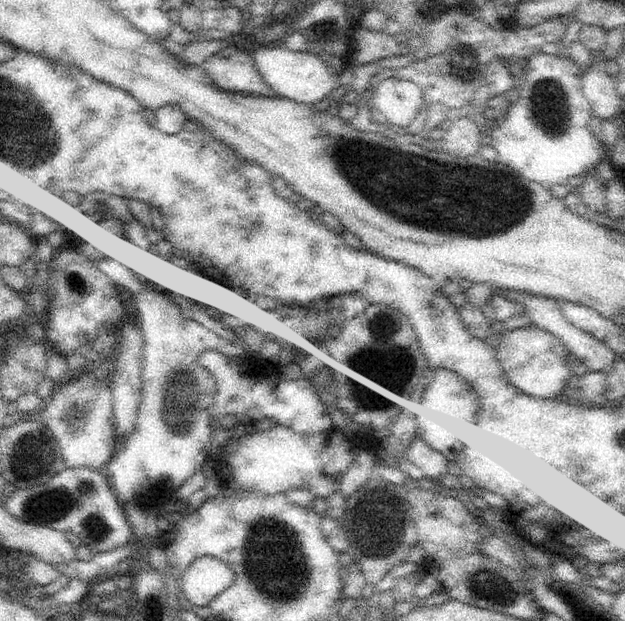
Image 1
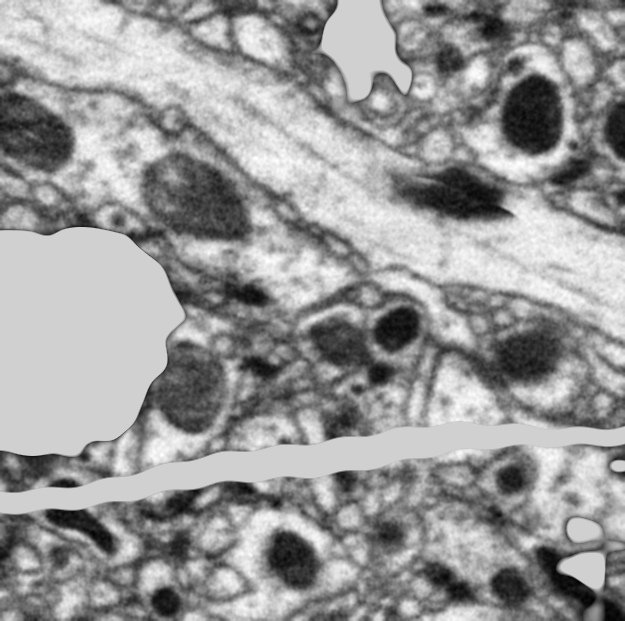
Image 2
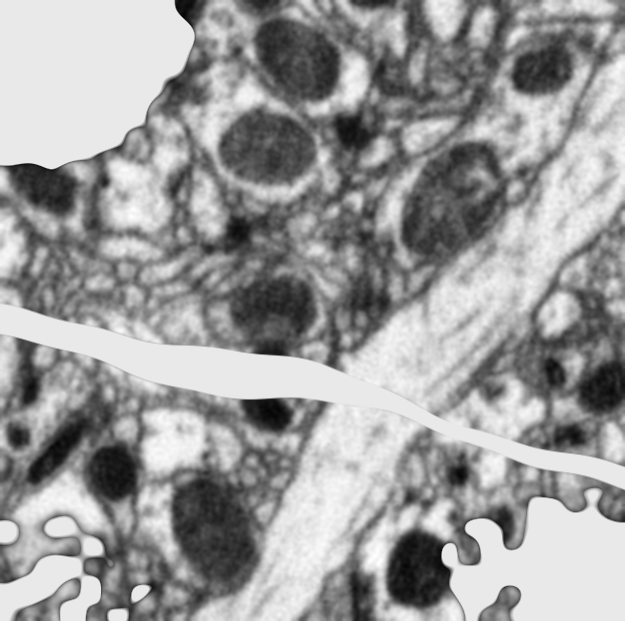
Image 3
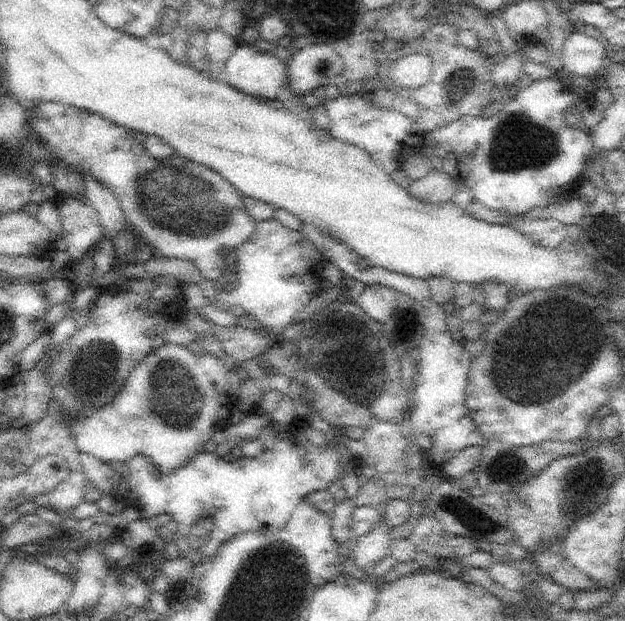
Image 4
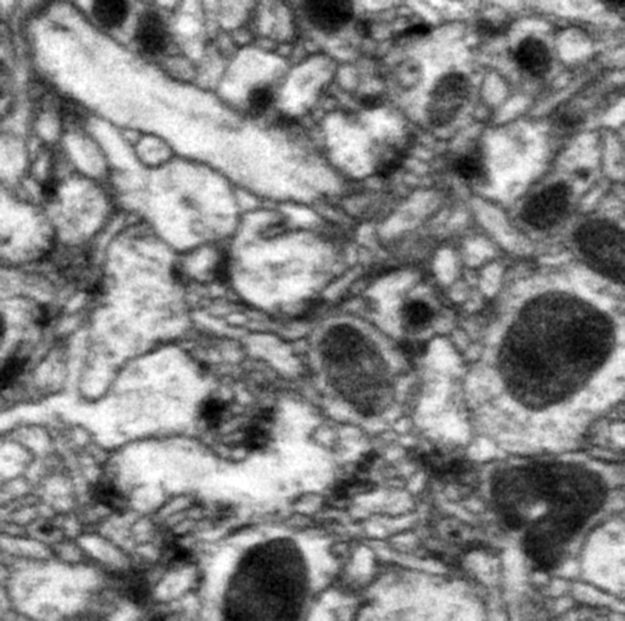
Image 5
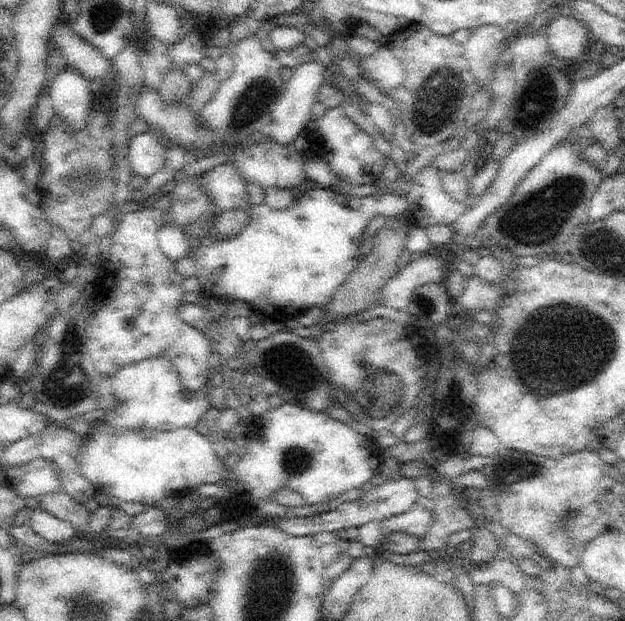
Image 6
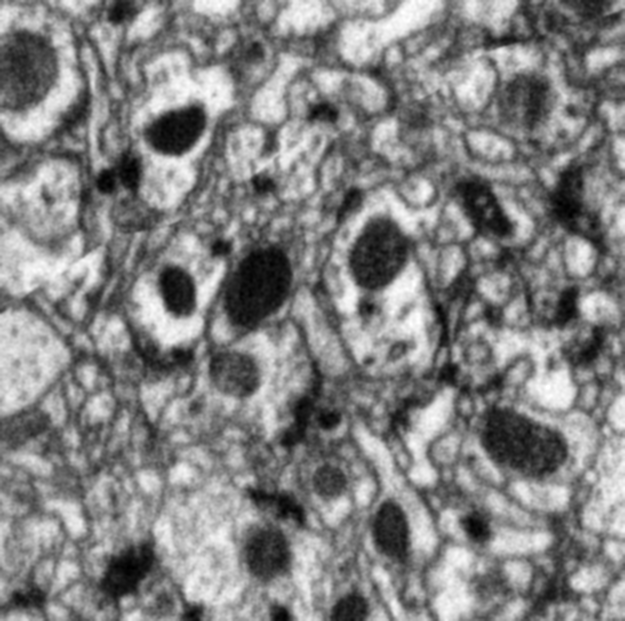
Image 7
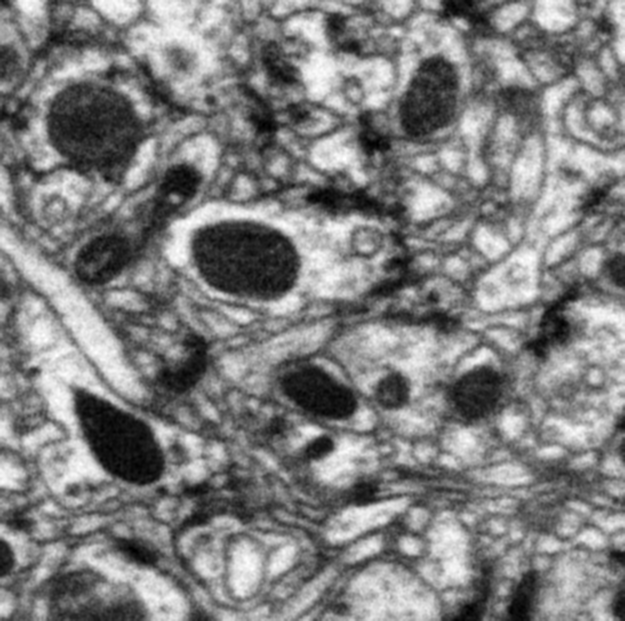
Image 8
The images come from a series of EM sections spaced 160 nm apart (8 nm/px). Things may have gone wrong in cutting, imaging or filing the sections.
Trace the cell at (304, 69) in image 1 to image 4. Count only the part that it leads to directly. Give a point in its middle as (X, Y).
(261, 74)

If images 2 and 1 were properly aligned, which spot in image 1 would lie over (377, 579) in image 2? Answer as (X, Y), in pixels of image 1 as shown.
(361, 567)

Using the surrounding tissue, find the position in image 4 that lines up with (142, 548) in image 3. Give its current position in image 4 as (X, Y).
(573, 420)

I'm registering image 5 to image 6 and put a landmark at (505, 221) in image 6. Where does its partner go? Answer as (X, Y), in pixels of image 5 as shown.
(505, 221)

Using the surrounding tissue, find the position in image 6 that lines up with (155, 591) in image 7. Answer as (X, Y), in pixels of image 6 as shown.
(612, 454)

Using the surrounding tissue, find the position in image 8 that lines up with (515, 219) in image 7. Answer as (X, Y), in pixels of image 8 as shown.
(210, 127)

